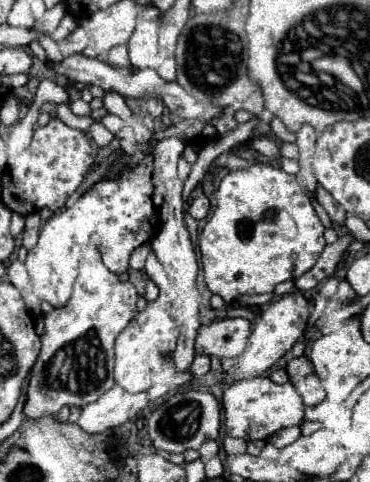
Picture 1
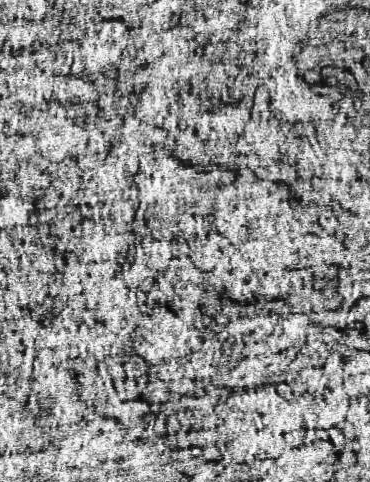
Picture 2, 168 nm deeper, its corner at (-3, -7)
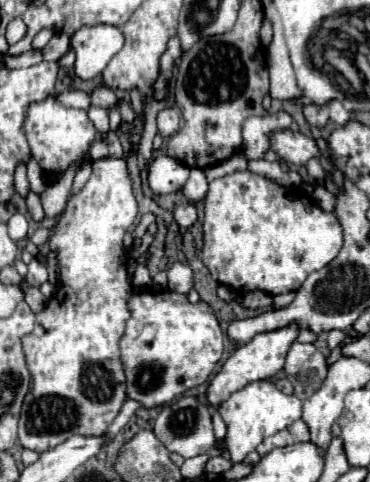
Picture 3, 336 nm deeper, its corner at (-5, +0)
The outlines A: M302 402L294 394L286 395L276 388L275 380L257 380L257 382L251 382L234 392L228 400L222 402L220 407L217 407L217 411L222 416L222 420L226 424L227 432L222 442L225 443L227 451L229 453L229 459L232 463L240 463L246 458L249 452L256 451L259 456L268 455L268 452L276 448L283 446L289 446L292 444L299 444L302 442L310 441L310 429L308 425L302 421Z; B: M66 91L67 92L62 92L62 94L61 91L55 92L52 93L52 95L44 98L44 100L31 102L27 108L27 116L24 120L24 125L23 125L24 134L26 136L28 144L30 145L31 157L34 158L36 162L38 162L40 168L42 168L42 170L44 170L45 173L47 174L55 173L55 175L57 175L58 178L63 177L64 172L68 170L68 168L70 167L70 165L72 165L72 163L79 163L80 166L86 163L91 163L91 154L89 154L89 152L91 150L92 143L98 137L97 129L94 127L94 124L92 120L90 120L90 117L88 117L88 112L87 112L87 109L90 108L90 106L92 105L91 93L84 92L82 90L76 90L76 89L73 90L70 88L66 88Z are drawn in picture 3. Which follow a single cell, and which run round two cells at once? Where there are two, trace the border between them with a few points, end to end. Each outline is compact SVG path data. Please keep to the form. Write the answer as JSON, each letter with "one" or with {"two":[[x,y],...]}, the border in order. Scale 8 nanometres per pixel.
{"A":{"two":[[300,419],[296,419],[282,429],[268,435],[255,450]]},"B":{"two":[[58,92],[56,98],[61,103],[67,106],[86,109]]}}

